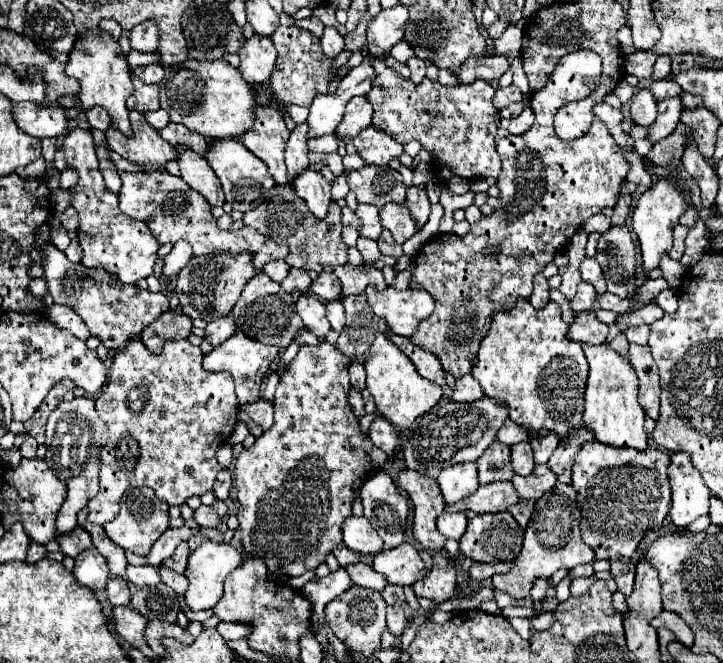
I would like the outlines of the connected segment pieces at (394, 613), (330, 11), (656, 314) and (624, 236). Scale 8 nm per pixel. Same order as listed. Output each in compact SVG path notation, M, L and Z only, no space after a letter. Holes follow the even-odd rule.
M390 606L390 608L388 608L388 628L390 628L390 632L392 632L396 638L400 638L406 626L408 626L408 618L406 618L404 608L400 608L400 606Z
M318 6L312 10L313 16L316 16L320 19L325 26L334 26L338 29L342 36L345 36L348 31L345 30L345 26L340 25L336 21L335 10L330 6Z
M646 304L634 314L622 314L618 316L618 324L622 326L622 332L630 326L642 326L642 324L652 324L654 320L660 320L664 316L664 310L658 304Z
M612 226L598 240L596 262L600 264L606 280L608 292L616 296L632 296L636 284L636 248L628 226ZM630 290L630 294L628 294Z

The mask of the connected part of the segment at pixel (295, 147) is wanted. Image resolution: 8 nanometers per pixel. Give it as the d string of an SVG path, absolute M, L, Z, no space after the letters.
M308 122L296 124L296 128L292 130L292 136L288 140L288 146L286 146L286 166L288 166L290 184L292 184L292 176L296 176L296 172L300 168L308 166L306 140L308 140Z

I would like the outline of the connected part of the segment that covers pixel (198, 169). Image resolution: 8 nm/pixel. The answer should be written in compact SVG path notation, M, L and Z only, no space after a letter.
M178 148L178 166L180 176L190 184L190 188L196 188L202 196L206 196L212 206L224 204L220 180L216 178L208 162L200 158L200 154L192 154L190 148Z

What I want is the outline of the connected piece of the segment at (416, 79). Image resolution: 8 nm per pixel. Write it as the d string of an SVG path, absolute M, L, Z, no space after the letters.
M412 56L406 64L408 64L408 68L410 68L410 79L415 84L419 84L426 77L426 66L424 66L424 60Z

